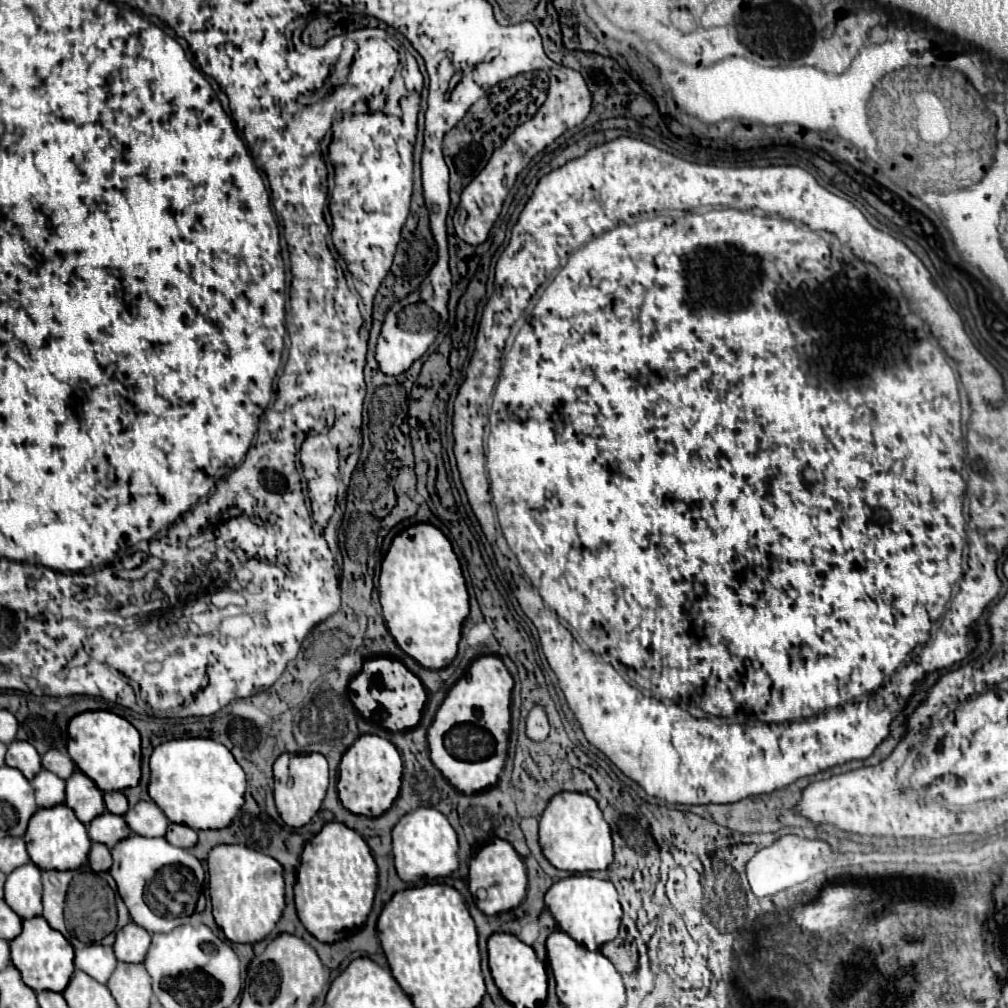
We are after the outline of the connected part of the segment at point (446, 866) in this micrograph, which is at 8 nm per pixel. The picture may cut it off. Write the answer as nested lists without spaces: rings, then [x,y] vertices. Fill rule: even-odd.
[[[416,808],[400,818],[392,830],[394,866],[402,880],[412,882],[418,878],[442,878],[458,868],[458,838],[444,814],[434,808]]]

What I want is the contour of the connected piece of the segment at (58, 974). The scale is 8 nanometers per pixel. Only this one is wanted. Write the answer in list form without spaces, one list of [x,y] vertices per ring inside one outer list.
[[[42,916],[22,922],[20,936],[10,940],[10,954],[12,954],[12,964],[22,974],[24,984],[28,984],[36,992],[42,992],[42,990],[62,992],[68,986],[68,980],[74,972],[74,964],[72,964],[74,948],[60,932],[52,930]]]

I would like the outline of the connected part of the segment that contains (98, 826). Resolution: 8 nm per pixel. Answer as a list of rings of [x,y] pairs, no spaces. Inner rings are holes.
[[[104,812],[104,814],[96,816],[88,826],[88,836],[94,842],[106,844],[108,848],[112,848],[116,842],[124,840],[128,834],[130,834],[130,828],[124,822],[124,818],[116,816],[116,814],[110,814],[110,812]]]

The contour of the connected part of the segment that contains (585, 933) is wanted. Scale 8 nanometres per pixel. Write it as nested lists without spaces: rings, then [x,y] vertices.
[[[586,874],[562,878],[562,880],[554,882],[550,886],[550,890],[546,892],[546,906],[552,912],[558,926],[570,938],[574,938],[578,944],[586,946],[592,952],[600,950],[600,946],[604,942],[610,942],[618,934],[622,908],[620,908],[620,902],[618,902],[616,888],[610,880],[592,878],[592,876],[586,876]]]

